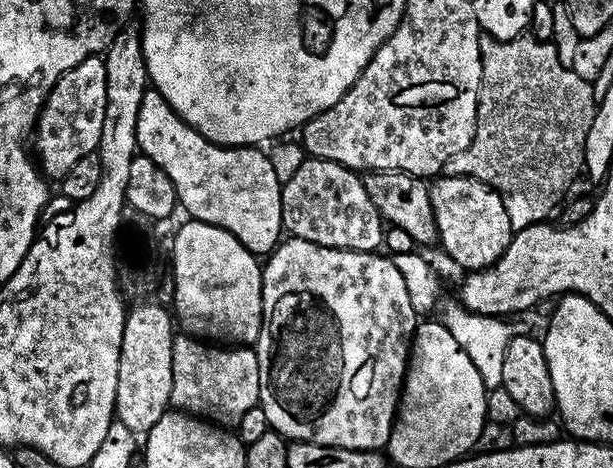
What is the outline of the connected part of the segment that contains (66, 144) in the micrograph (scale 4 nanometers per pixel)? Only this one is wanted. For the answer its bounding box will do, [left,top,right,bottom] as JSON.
[35,56,107,179]

